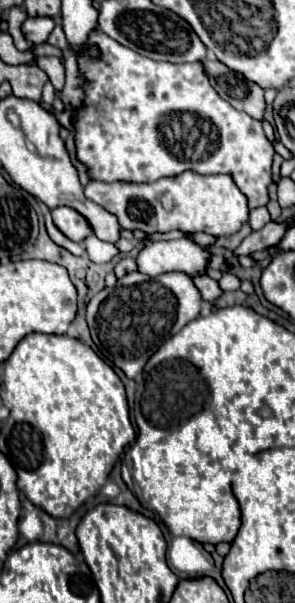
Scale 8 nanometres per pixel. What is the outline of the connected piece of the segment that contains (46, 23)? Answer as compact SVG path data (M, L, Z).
M28 17L22 25L22 33L26 37L28 43L44 43L48 39L48 35L52 33L56 21L50 17Z

